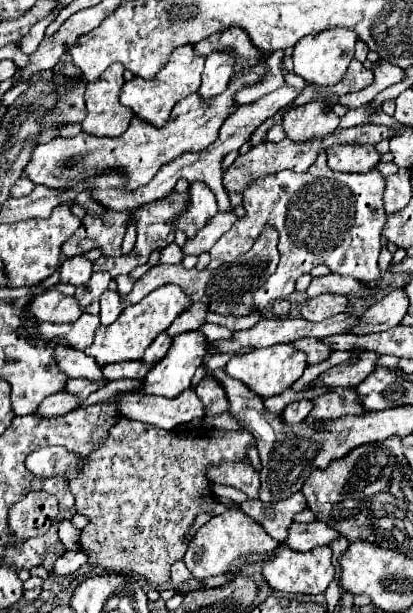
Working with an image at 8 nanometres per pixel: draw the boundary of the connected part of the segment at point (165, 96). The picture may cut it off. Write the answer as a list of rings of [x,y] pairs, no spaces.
[[[183,46],[183,48],[177,48],[173,54],[171,54],[171,60],[165,68],[161,68],[153,78],[145,80],[145,78],[139,78],[135,76],[133,80],[125,82],[123,88],[121,88],[121,94],[119,94],[119,100],[133,110],[135,116],[139,116],[141,120],[147,120],[151,122],[153,126],[161,128],[163,124],[167,124],[169,120],[169,114],[171,114],[171,108],[175,106],[175,102],[179,102],[181,98],[187,98],[189,94],[195,94],[199,90],[199,84],[201,84],[201,72],[203,72],[203,62],[205,58],[203,56],[195,56],[195,50],[193,46]]]

